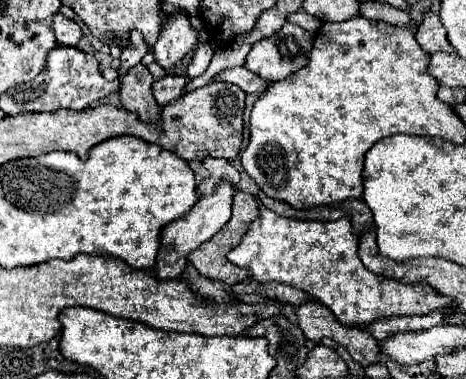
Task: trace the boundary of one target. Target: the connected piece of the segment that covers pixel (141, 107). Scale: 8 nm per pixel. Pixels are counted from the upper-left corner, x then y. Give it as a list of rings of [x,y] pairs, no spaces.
[[[137,64],[127,70],[119,88],[123,108],[135,112],[139,120],[147,124],[157,124],[157,120],[161,118],[161,106],[153,96],[153,82],[155,78],[147,70],[147,66]]]

